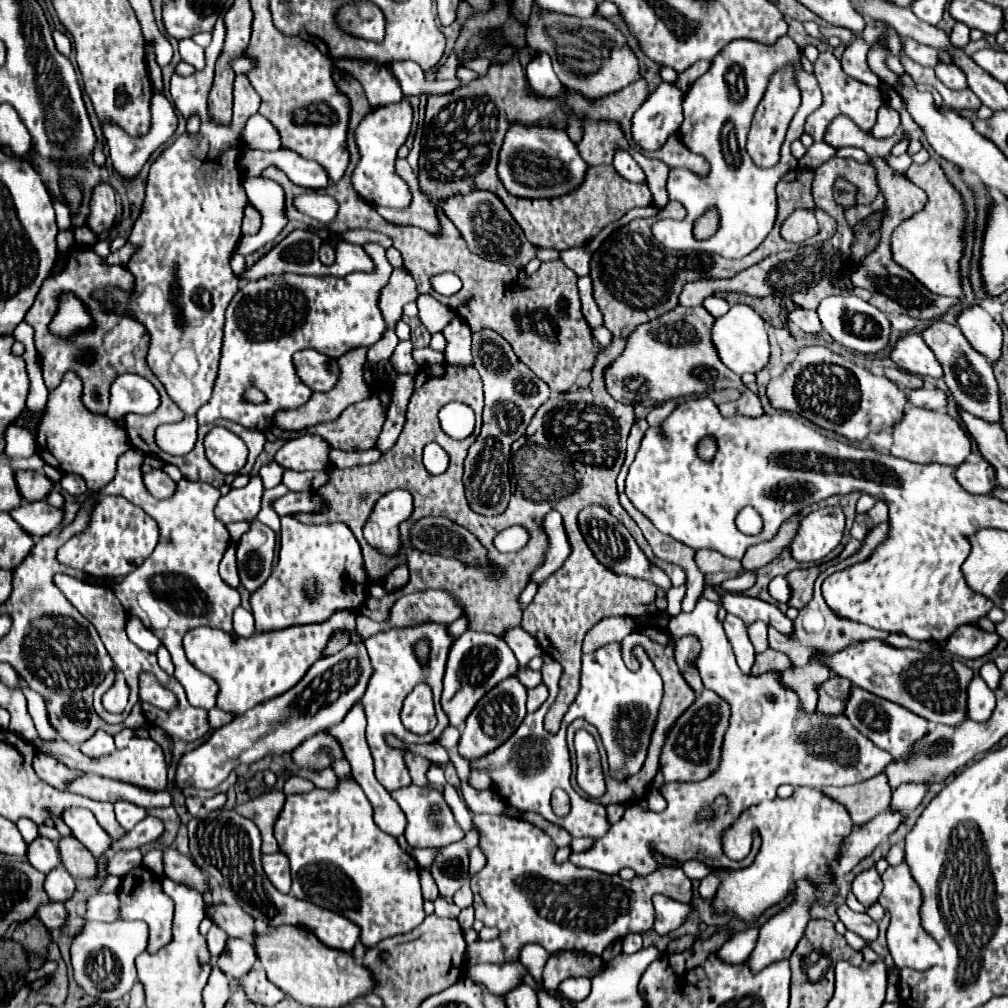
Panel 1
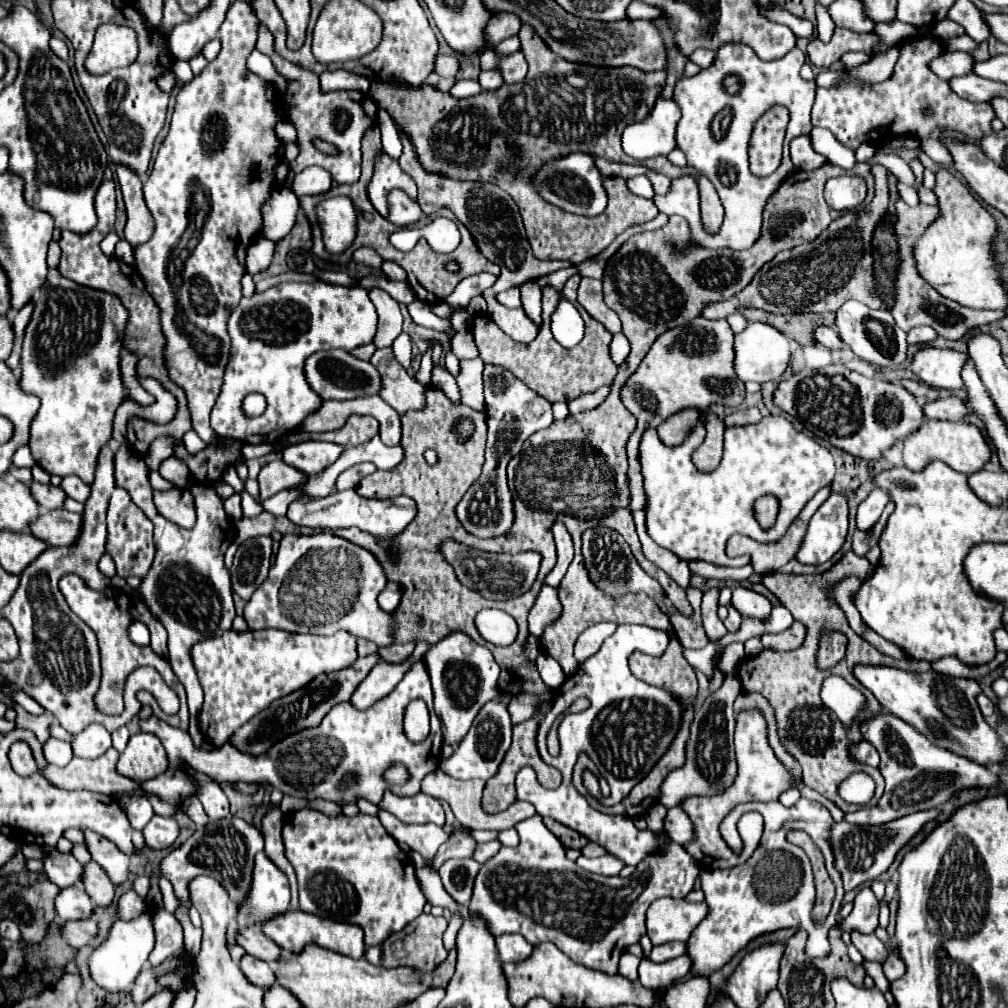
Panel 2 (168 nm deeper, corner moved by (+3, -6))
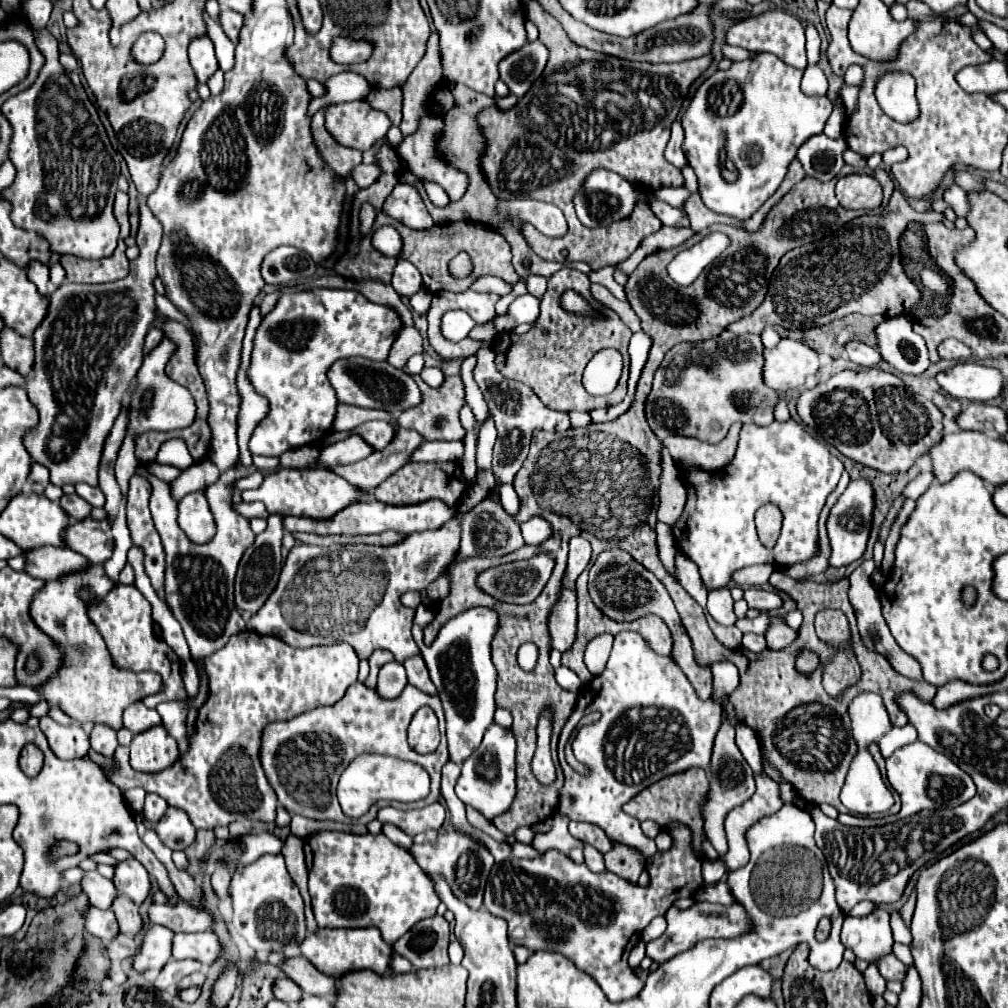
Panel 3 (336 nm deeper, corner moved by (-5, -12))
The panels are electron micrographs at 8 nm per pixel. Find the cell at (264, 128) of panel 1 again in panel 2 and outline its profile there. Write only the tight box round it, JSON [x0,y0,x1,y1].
[275,121,297,143]

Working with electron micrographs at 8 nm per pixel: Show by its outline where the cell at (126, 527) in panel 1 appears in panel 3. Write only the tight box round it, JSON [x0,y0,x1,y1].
[127,477,165,589]

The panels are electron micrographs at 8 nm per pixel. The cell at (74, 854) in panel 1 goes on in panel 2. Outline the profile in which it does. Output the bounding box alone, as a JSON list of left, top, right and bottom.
[83,861,115,907]

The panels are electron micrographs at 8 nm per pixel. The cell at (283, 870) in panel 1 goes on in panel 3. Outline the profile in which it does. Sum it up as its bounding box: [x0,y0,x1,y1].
[231,855,307,953]

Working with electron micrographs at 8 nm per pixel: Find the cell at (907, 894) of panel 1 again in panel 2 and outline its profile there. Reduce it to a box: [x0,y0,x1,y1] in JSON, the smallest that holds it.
[883,953,905,983]

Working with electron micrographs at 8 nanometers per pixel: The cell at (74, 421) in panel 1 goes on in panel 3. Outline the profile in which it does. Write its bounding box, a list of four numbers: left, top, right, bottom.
[23,203,163,485]

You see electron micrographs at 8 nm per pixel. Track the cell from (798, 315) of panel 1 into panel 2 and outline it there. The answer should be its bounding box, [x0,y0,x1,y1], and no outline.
[815,327,843,349]

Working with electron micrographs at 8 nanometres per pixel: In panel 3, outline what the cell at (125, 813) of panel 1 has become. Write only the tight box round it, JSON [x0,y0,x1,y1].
[143,795,167,825]

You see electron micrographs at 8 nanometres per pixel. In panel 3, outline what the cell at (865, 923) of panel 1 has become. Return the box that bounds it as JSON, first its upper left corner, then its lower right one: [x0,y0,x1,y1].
[877,953,907,981]

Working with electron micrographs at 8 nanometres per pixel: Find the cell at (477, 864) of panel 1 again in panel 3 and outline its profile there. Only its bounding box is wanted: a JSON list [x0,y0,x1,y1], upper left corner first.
[511,843,539,857]

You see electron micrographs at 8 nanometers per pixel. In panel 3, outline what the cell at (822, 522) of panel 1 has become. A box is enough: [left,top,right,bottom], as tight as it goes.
[827,479,873,567]

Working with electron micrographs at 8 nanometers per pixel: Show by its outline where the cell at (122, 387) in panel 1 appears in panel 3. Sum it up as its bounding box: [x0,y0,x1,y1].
[143,329,163,355]

